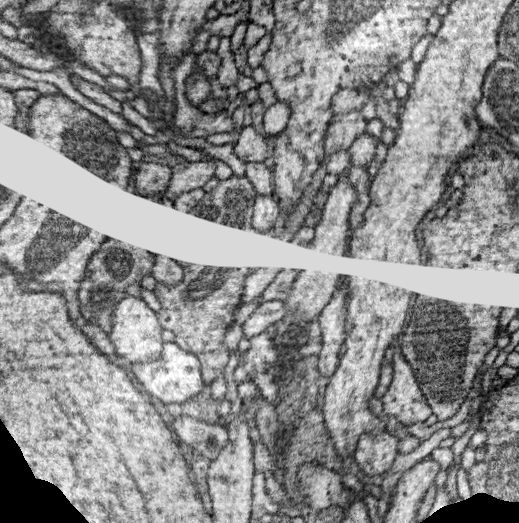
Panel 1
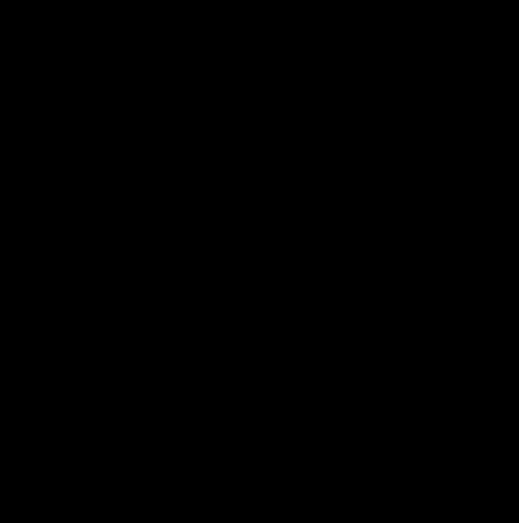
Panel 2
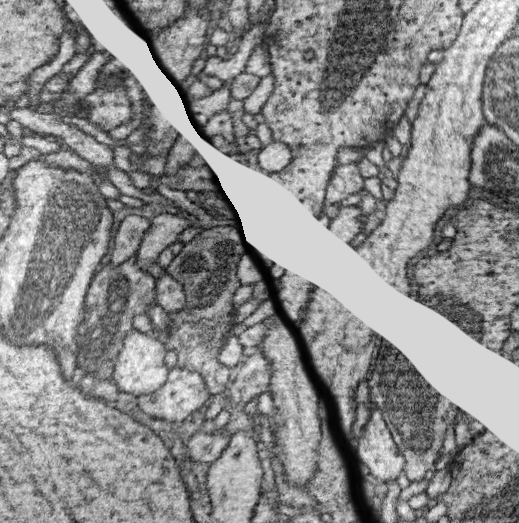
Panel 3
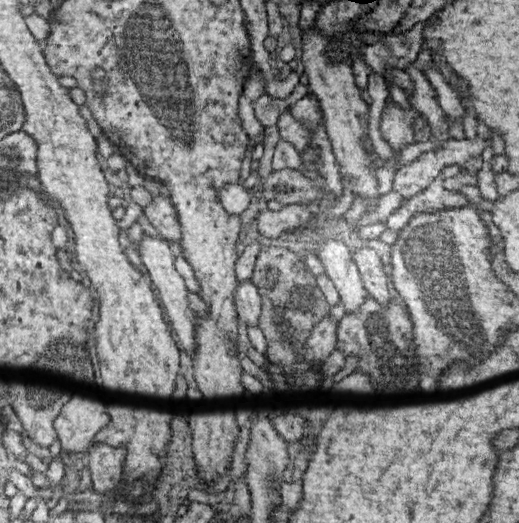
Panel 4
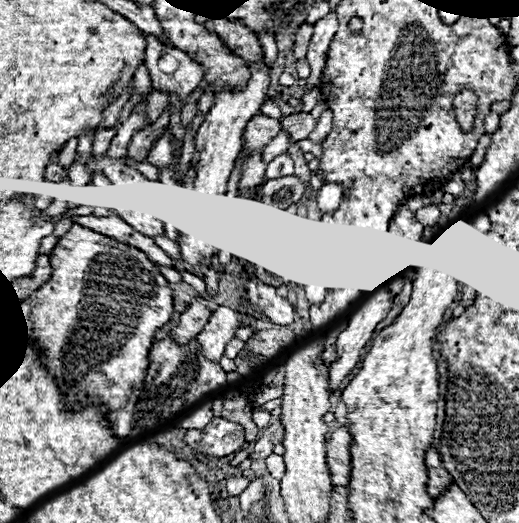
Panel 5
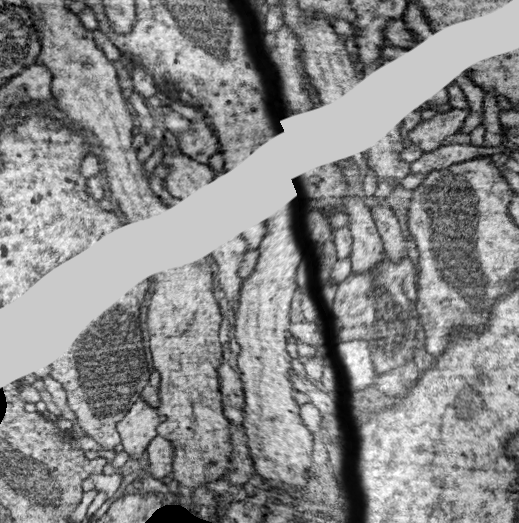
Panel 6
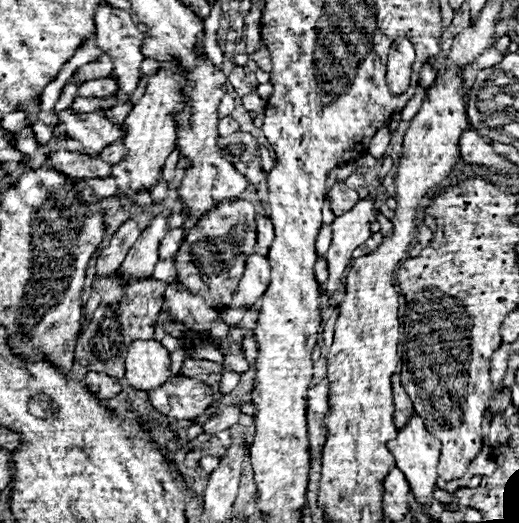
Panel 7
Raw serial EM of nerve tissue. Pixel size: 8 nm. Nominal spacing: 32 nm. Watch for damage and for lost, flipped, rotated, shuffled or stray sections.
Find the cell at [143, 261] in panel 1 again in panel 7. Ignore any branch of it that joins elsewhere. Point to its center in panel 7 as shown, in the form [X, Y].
[115, 314]

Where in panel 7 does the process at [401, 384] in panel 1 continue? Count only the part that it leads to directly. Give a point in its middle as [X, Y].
[416, 453]

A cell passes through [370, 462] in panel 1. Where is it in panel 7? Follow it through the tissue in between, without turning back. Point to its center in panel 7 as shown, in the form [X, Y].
[396, 489]

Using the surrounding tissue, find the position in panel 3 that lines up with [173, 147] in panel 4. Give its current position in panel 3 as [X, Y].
[339, 115]

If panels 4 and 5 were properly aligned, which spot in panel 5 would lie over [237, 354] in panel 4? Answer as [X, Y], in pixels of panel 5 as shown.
[287, 385]

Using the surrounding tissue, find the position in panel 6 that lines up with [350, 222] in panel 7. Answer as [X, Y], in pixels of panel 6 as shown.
[189, 169]

